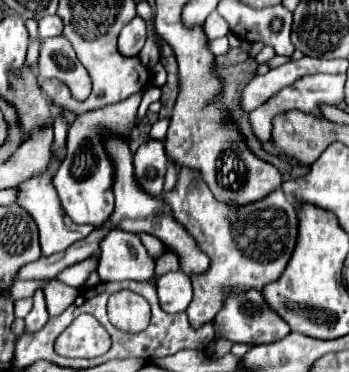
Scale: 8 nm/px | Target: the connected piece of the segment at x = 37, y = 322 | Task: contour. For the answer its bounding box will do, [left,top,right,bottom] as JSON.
[25,290,49,332]

